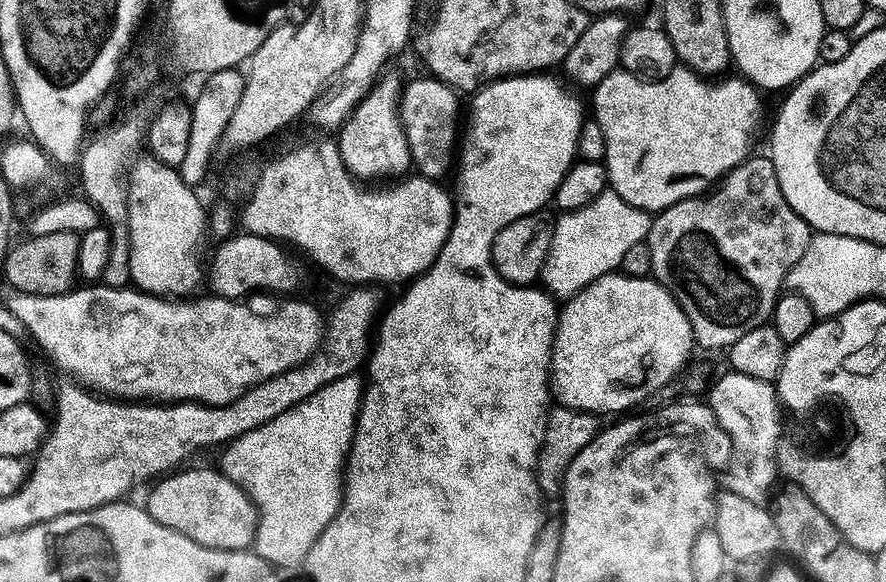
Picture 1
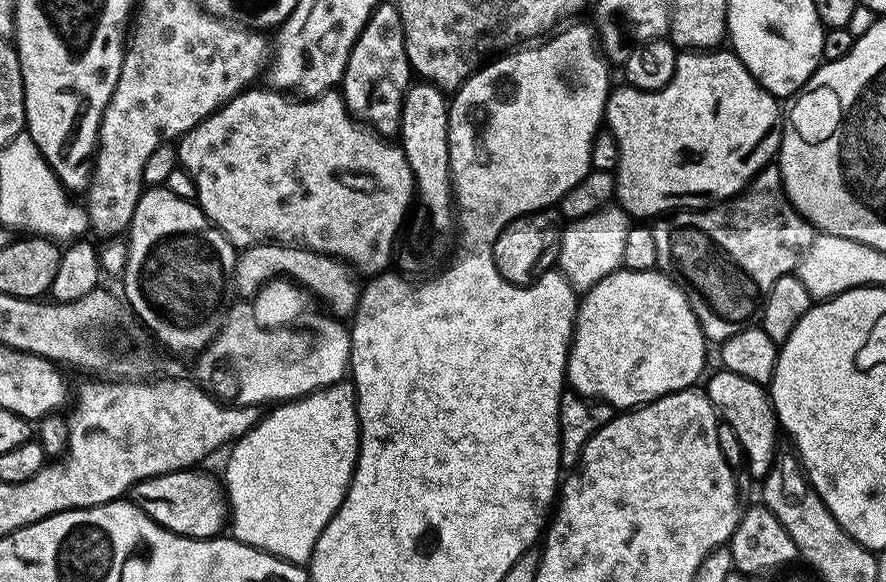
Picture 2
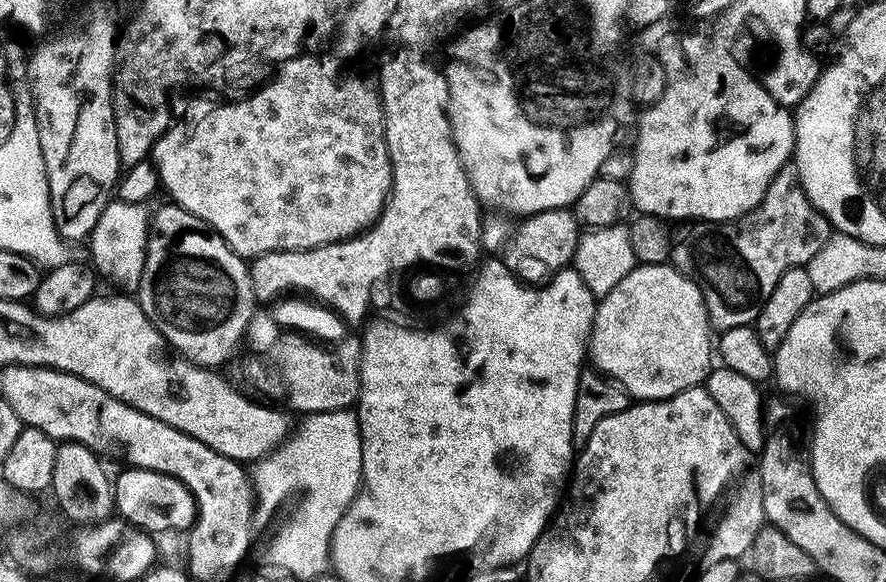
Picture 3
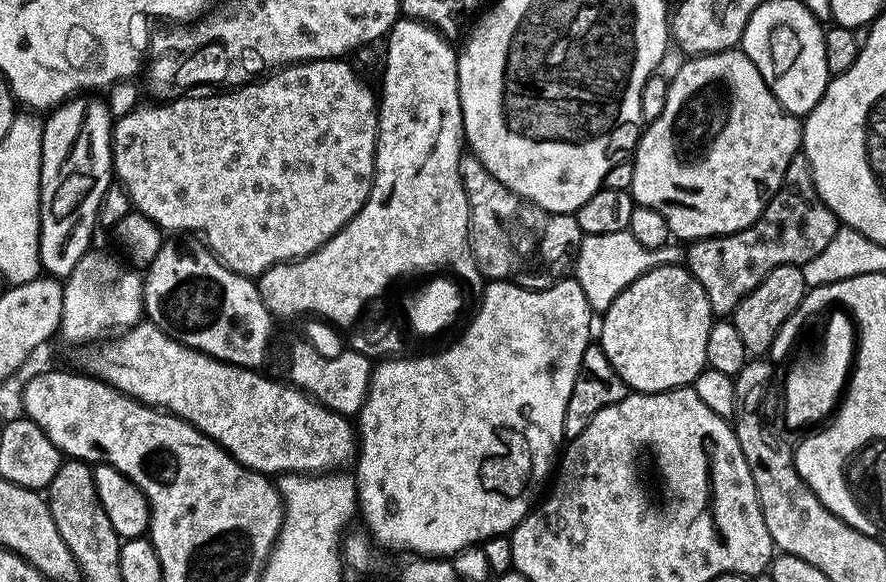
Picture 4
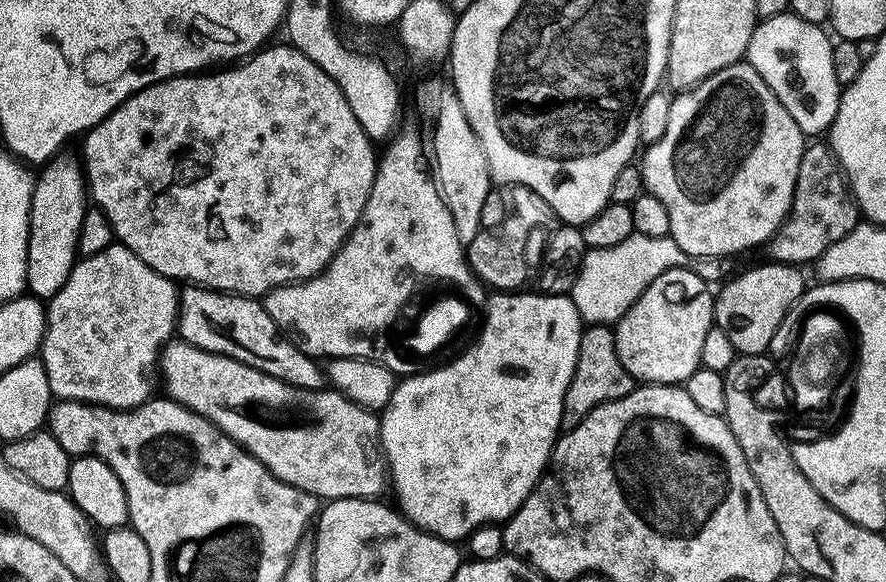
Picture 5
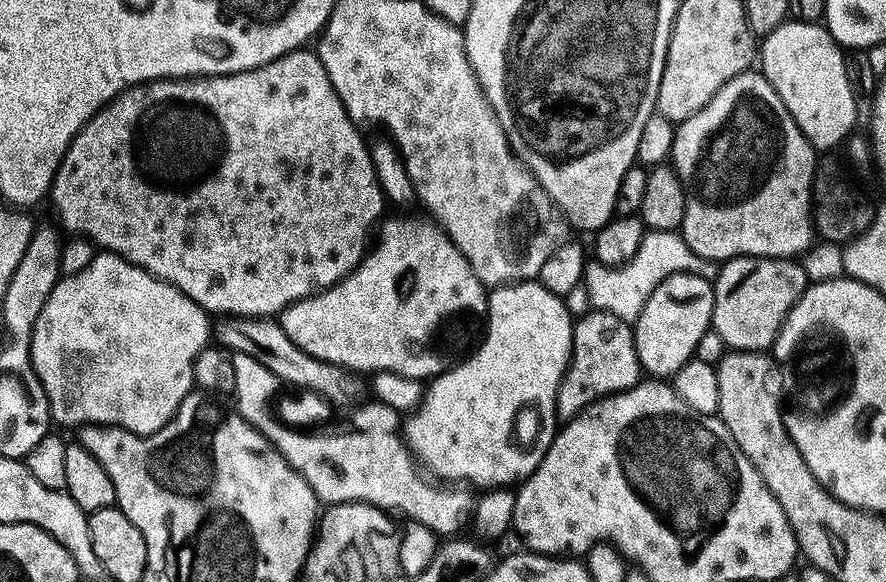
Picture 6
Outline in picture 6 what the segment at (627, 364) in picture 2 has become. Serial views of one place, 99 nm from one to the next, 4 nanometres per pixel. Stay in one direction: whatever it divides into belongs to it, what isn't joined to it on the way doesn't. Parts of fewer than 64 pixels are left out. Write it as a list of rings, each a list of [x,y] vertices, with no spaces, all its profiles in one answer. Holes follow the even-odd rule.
[[[690,272],[666,278],[646,302],[646,310],[634,325],[637,356],[641,369],[652,378],[675,378],[690,363],[698,350],[698,342],[712,328],[716,289],[713,281],[703,280]]]

